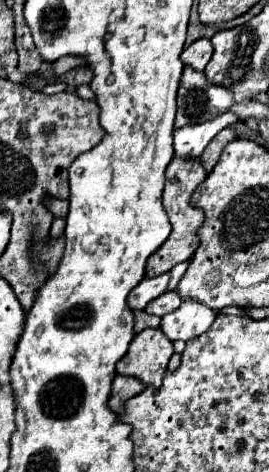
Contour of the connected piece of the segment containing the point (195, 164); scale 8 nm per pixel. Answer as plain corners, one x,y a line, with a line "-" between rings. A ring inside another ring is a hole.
172,159
168,169
166,169
166,187
164,187
164,193
162,193
162,203
164,203
164,209
170,217
170,223
172,223
172,233
170,237
166,239
166,243
154,253
150,255
148,263
146,263
146,275
148,277
156,277
160,273
168,273
174,265
182,263
182,261
188,261
192,257
192,253
196,251
198,247
198,229
204,221
204,215
200,209
194,209
190,207
190,195
194,193
194,189
206,179
206,171
204,167
200,165
198,159

